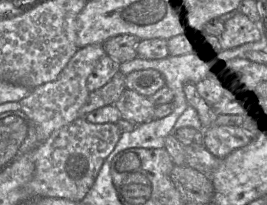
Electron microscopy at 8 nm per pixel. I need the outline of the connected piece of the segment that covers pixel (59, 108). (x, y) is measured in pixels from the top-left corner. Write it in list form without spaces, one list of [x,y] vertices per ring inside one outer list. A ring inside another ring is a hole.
[[[90,44],[79,48],[55,80],[33,88],[28,96],[19,101],[19,110],[23,111],[36,126],[39,143],[46,141],[53,132],[79,118],[79,110],[89,96],[87,78],[104,55],[102,44]]]

